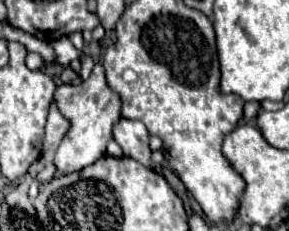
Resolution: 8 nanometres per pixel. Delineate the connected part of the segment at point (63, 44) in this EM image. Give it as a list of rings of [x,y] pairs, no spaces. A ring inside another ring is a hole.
[[[67,37],[55,39],[51,45],[55,49],[55,55],[57,55],[57,63],[59,65],[69,65],[69,61],[73,61],[73,59],[79,59],[81,61],[85,57],[85,53],[83,51],[77,51]]]

